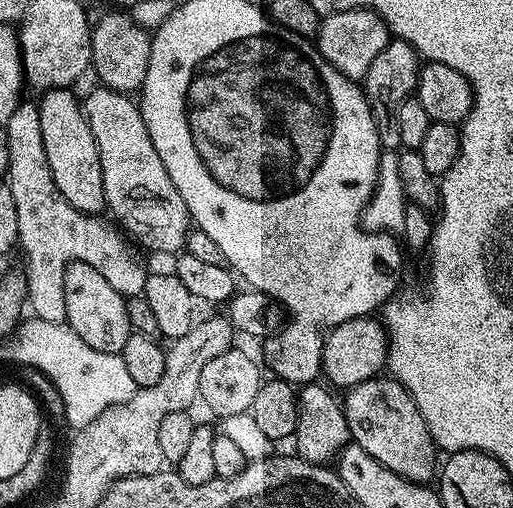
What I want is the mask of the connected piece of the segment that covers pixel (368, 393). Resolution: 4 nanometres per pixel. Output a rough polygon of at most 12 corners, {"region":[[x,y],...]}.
{"region":[[392,376],[351,386],[352,444],[403,479],[432,482],[439,450]]}

